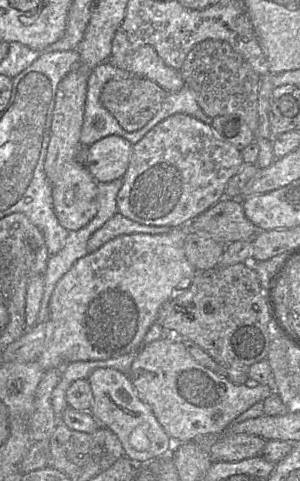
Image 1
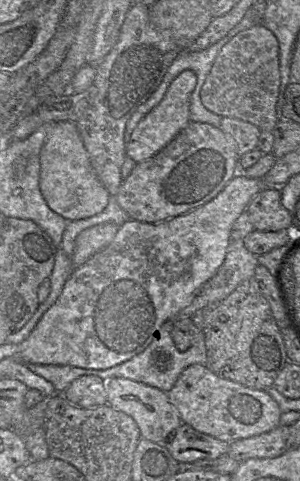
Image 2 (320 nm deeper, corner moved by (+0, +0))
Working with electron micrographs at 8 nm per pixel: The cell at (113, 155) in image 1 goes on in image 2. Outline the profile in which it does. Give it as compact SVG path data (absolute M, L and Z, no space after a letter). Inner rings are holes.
M183 71L170 84L161 102L153 108L133 130L125 145L126 157L143 162L160 152L190 123L190 98L197 83L192 71Z

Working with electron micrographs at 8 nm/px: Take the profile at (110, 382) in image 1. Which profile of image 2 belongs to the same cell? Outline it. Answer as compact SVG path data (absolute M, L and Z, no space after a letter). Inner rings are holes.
M127 378L105 380L107 405L121 411L136 422L140 435L157 444L165 444L182 424L179 413L170 403L166 392Z

